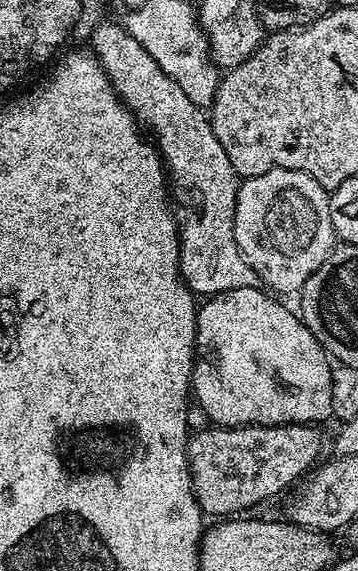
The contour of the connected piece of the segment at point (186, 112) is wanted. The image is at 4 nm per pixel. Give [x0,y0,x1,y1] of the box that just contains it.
[89,21,257,295]

